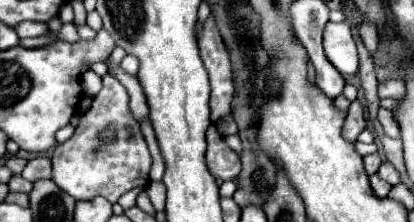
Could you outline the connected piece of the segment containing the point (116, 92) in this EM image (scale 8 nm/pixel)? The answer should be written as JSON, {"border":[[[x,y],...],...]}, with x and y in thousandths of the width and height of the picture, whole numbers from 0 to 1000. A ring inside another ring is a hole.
{"border":[[[251,338],[251,392],[227,437],[222,482],[193,527],[179,608],[130,662],[126,698],[126,815],[174,878],[184,905],[217,905],[237,878],[280,914],[304,860],[348,842],[357,824],[367,716],[357,653],[343,617],[338,563],[309,482],[309,410],[271,338]],[[280,572],[275,635],[246,635],[246,590]]]}

